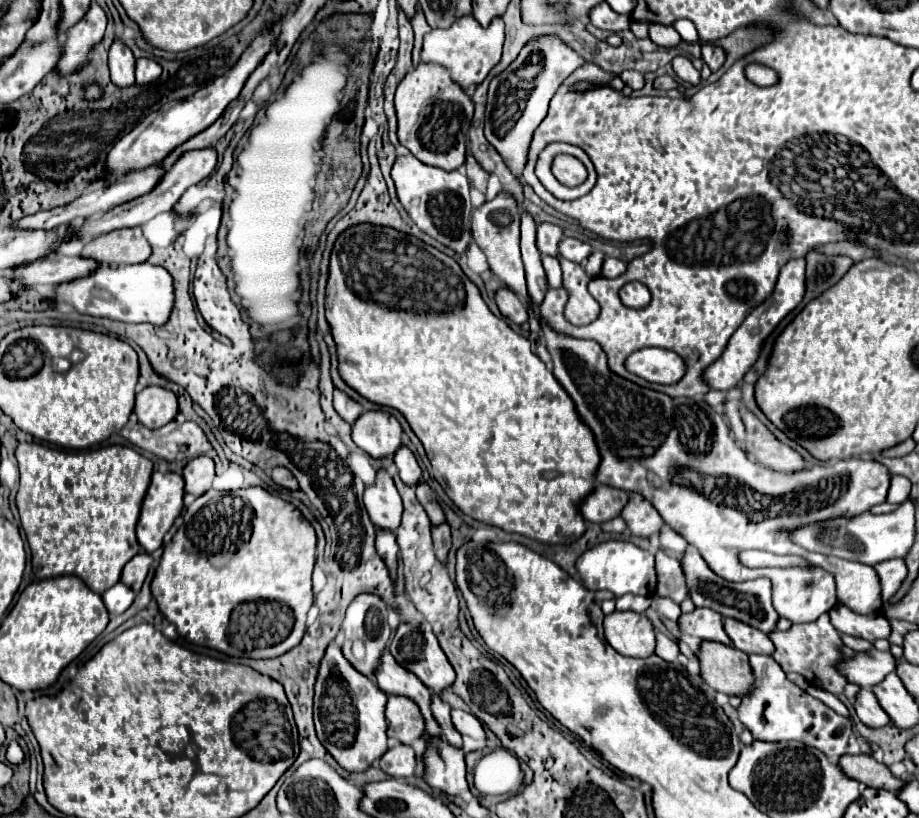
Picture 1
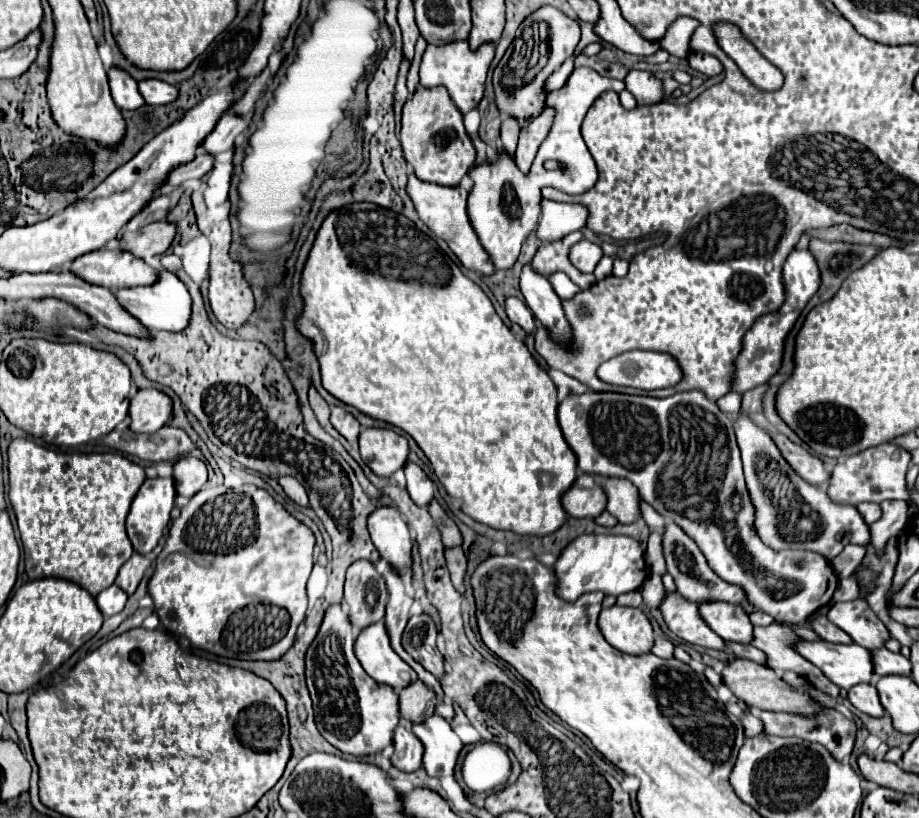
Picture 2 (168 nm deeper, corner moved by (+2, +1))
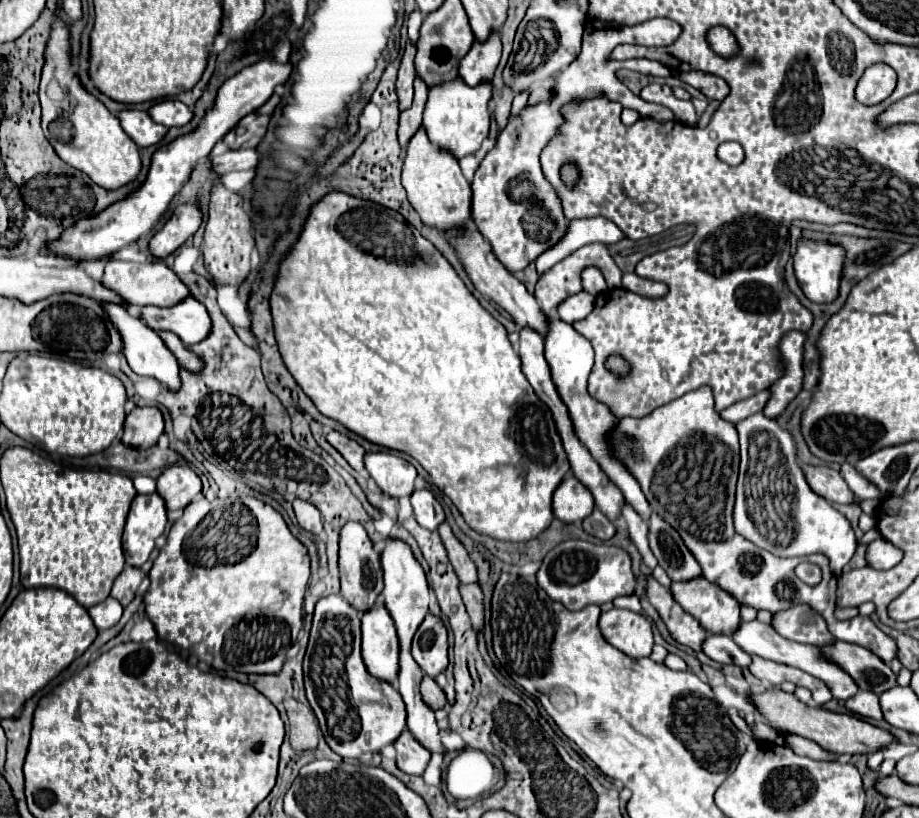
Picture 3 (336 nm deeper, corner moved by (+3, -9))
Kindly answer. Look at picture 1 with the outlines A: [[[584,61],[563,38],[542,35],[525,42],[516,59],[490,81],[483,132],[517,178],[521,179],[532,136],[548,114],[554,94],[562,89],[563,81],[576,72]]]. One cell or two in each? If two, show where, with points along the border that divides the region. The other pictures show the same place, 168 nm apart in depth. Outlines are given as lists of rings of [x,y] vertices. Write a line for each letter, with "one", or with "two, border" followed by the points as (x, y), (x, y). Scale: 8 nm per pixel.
A: one

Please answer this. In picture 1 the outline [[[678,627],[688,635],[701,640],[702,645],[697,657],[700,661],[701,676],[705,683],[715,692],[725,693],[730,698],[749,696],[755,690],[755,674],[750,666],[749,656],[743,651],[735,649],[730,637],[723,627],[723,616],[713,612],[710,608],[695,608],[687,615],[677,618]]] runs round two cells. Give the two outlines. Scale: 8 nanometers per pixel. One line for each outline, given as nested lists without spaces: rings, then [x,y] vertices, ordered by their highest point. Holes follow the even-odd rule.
[[[695,608],[687,615],[677,618],[678,627],[688,635],[702,641],[713,641],[733,646],[723,627],[723,616],[710,608]]]
[[[703,641],[697,657],[700,661],[701,676],[715,692],[725,693],[730,698],[749,696],[755,690],[755,674],[750,666],[749,656],[733,646],[726,646],[713,641]]]

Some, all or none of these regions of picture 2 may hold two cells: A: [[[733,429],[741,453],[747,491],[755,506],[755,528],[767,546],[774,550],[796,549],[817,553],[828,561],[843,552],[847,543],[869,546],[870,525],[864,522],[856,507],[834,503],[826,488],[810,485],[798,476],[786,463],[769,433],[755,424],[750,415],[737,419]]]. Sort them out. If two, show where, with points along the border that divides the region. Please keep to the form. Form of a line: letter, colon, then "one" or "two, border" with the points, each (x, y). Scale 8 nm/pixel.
A: one

